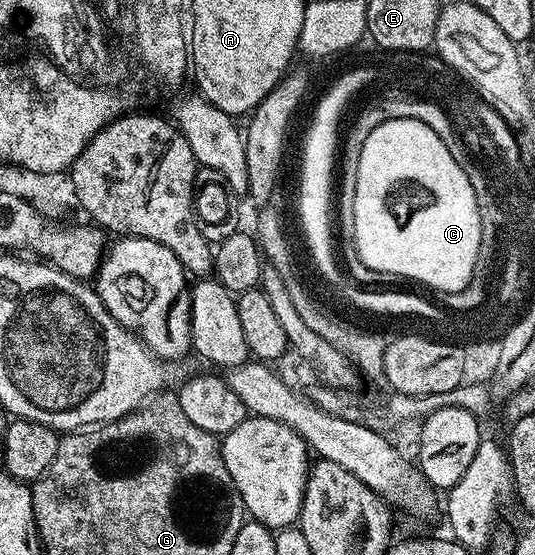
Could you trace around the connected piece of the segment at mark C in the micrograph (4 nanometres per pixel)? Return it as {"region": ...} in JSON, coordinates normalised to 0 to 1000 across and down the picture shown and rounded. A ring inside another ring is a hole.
{"region":[[[727,213],[705,218],[692,241],[671,259],[675,263],[669,265],[667,276],[667,339],[662,341],[662,404],[654,409],[654,422],[665,434],[665,458],[673,463],[675,476],[690,479],[695,486],[705,486],[710,494],[742,494],[748,501],[772,501],[774,506],[787,508],[787,517],[830,524],[834,530],[856,528],[869,521],[886,490],[888,472],[895,465],[901,411],[886,342],[879,339],[879,324],[871,317],[871,310],[864,310],[856,288],[849,288],[849,281],[841,281],[841,267],[834,267],[834,259],[826,259],[826,252],[819,252],[815,240],[804,231],[796,231],[796,223],[764,213]]]}

